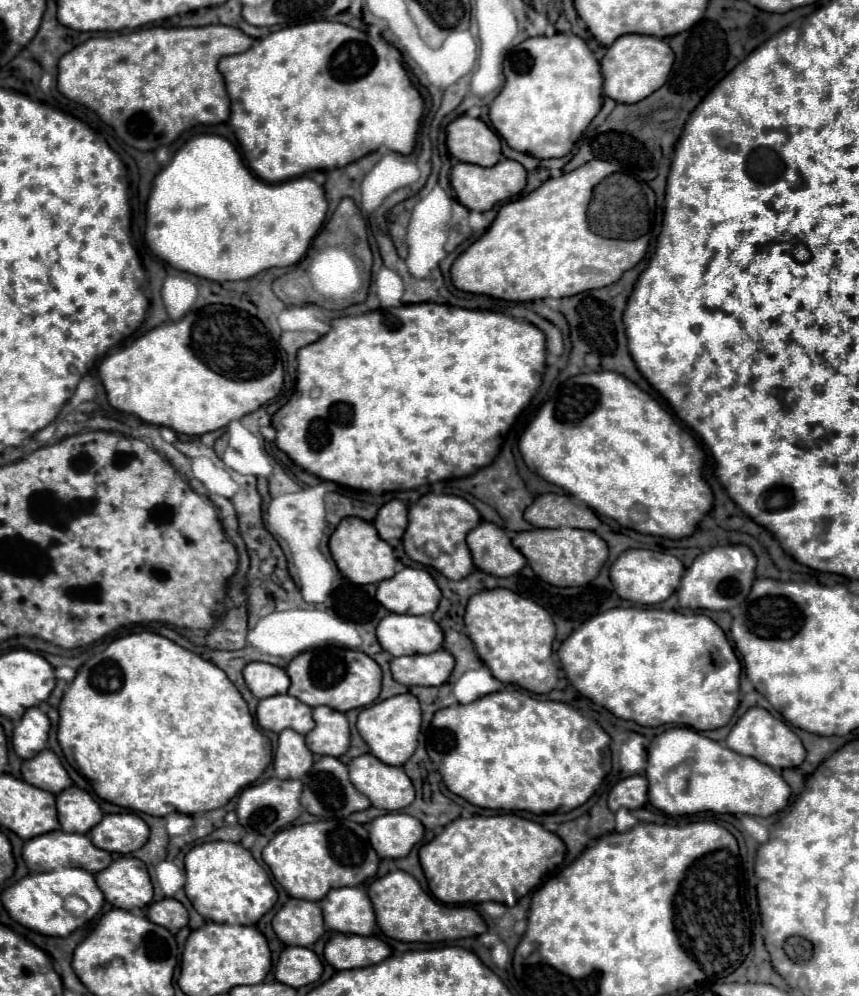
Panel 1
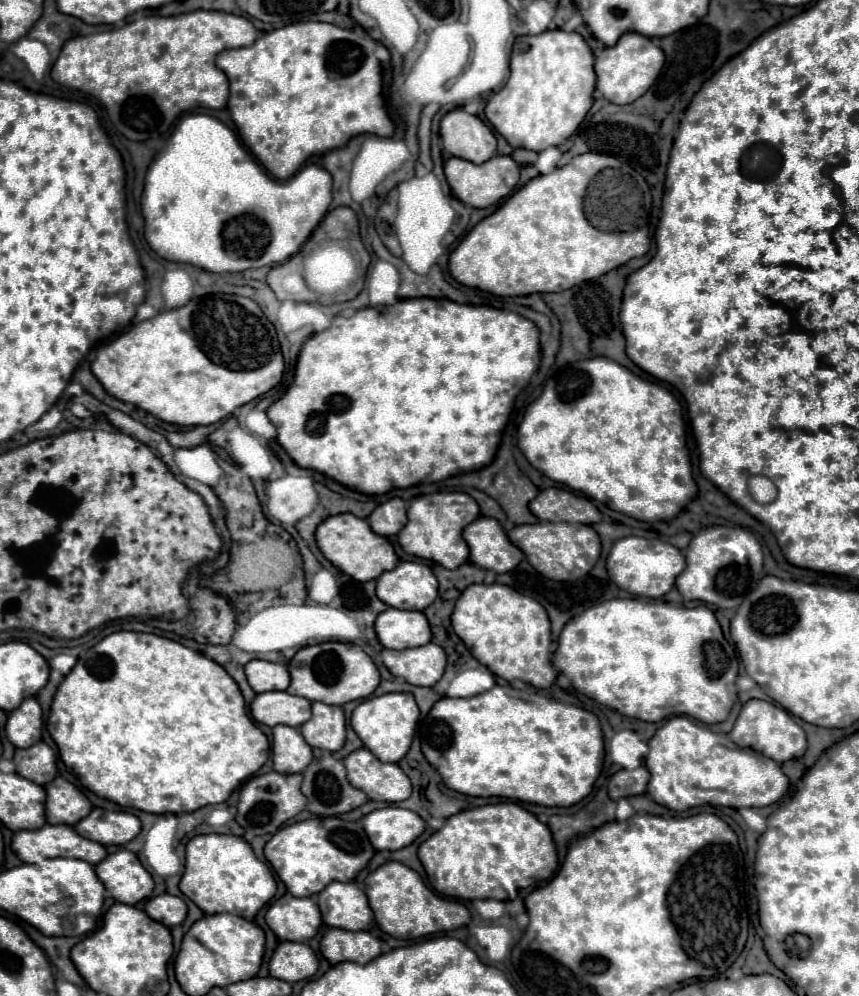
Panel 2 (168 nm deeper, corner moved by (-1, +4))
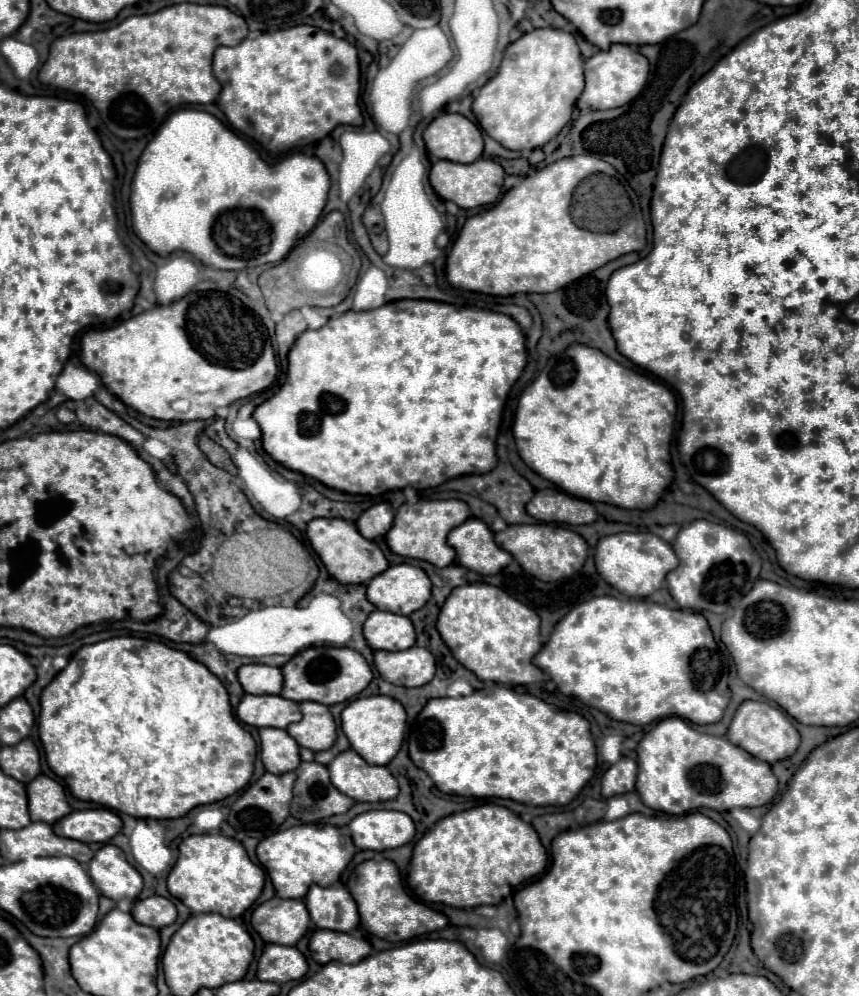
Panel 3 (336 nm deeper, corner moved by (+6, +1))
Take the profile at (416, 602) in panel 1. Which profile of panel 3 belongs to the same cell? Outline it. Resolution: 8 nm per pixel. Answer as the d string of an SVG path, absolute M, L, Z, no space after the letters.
M411 564L389 566L367 584L367 600L379 610L409 616L423 608L431 596L431 580Z

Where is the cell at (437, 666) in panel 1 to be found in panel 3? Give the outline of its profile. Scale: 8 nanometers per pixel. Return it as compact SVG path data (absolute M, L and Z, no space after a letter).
M411 646L403 652L377 650L373 662L379 674L395 686L415 688L427 684L435 676L433 654L419 646Z

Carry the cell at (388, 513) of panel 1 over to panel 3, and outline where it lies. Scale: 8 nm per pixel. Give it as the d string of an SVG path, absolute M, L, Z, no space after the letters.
M379 502L375 506L371 506L369 510L365 510L359 520L357 520L357 530L373 540L377 536L383 536L387 534L387 530L391 528L393 524L393 508L387 504L387 502Z

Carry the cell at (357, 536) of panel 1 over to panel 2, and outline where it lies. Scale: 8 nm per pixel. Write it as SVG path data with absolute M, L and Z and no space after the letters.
M352 513L334 515L334 517L328 517L326 521L322 521L316 529L316 543L318 543L320 551L324 553L324 557L334 567L348 573L354 581L378 579L378 575L394 569L398 563L398 557L396 557L392 545L388 543L388 539L382 535L374 535L368 521L360 519Z

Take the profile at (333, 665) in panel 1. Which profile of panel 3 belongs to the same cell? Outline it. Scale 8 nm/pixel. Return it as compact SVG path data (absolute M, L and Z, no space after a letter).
M319 646L319 648L307 648L299 654L295 654L283 668L285 684L281 690L281 696L295 702L313 700L325 706L345 702L349 698L355 698L359 692L367 688L373 674L367 664L367 660L351 648L335 648L335 646Z

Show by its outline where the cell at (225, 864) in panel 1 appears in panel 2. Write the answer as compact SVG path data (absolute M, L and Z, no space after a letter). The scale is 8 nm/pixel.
M196 835L186 845L186 869L180 891L192 899L206 915L232 913L254 919L256 913L276 895L276 881L266 863L262 863L252 847L236 835Z

